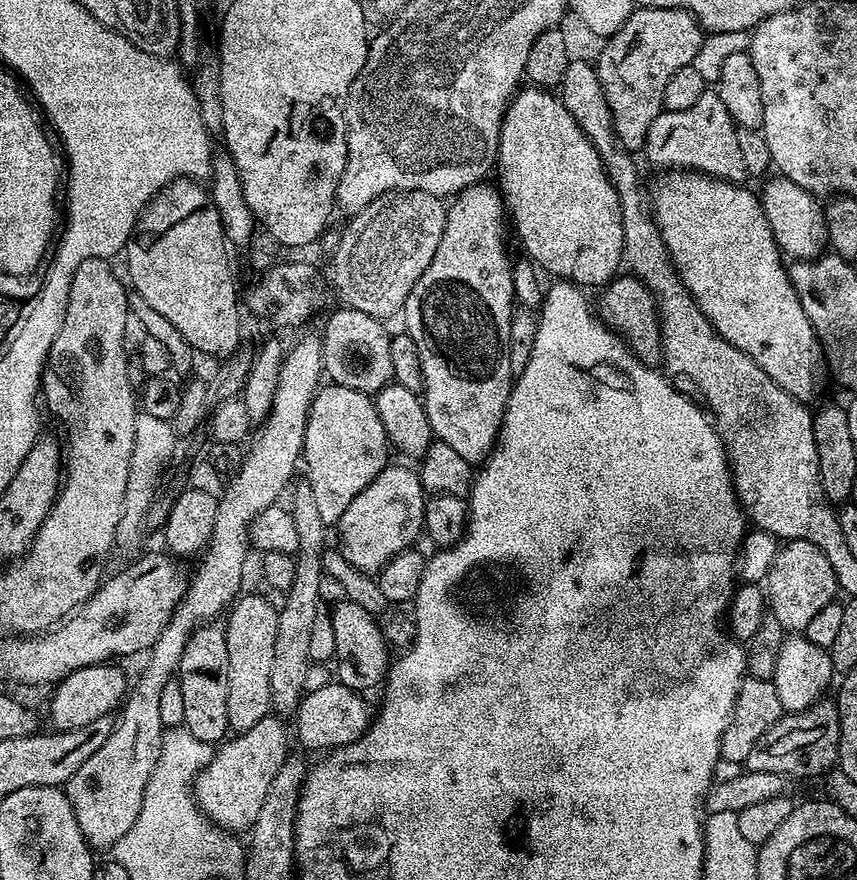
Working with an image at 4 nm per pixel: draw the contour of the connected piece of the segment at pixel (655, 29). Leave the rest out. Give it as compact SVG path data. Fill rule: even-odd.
M637 7L626 18L626 22L612 36L607 37L603 41L604 49L600 52L600 57L594 60L594 67L598 74L598 82L602 82L602 94L606 96L606 102L610 106L610 114L612 115L612 125L616 131L616 140L620 143L621 148L629 150L643 149L644 139L648 136L650 130L650 122L654 122L654 118L658 118L658 114L664 111L664 91L666 90L666 82L670 82L670 78L674 78L674 74L678 74L678 70L689 67L694 58L694 54L698 54L698 50L702 46L705 33L702 31L699 22L684 8L645 8Z

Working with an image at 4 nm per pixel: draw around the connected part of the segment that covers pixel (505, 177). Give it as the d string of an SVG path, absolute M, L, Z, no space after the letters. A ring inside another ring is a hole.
M524 86L516 92L515 96L508 103L504 121L501 123L500 148L497 150L494 176L495 174L500 194L504 197L504 207L507 215L510 217L511 227L512 224L516 227L516 232L520 235L520 240L524 243L525 250L529 252L525 253L543 271L545 268L546 271L553 272L556 278L559 278L561 281L571 282L576 286L584 286L580 284L600 284L599 286L604 286L621 271L624 259L624 243L622 242L620 199L616 193L616 188L608 181L608 176L604 173L604 164L600 161L598 150L588 141L588 135L582 131L580 123L570 114L570 110L566 110L566 106L560 101L559 95L535 86Z

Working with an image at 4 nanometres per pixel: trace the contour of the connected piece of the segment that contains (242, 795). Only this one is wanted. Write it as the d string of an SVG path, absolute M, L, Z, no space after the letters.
M275 715L264 716L253 728L225 739L215 749L208 767L196 775L194 795L213 824L224 830L251 829L269 793L270 782L290 753L288 732L283 724Z

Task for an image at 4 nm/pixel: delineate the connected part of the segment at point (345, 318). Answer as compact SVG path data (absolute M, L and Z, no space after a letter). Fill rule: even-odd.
M347 306L340 309L324 324L322 343L324 345L324 376L333 384L341 384L350 390L375 394L381 392L387 384L393 383L390 366L390 332L383 328L381 321L370 314L362 314L362 310L354 310Z

